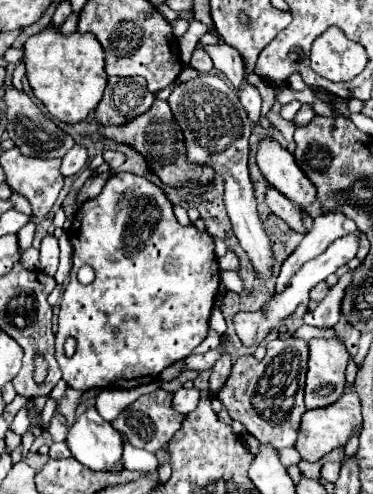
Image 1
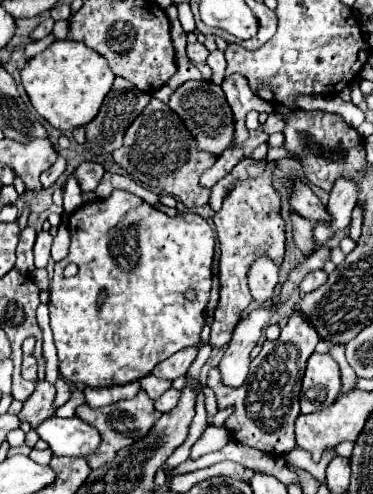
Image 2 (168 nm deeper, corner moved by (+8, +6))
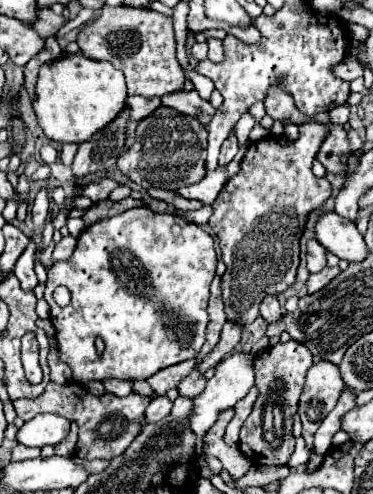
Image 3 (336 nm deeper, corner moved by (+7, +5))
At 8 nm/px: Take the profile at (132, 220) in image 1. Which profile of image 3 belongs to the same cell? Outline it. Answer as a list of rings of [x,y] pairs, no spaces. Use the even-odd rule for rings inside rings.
[[[131,208],[85,228],[73,256],[65,262],[55,262],[47,270],[49,278],[45,284],[45,300],[51,308],[59,358],[73,370],[73,380],[147,380],[163,368],[195,358],[205,342],[205,328],[209,324],[207,300],[215,264],[213,238],[201,226],[189,224],[179,216],[155,214],[149,208]],[[61,284],[71,292],[71,304],[65,308],[53,300],[53,290]],[[95,338],[105,342],[101,358],[95,350]]]

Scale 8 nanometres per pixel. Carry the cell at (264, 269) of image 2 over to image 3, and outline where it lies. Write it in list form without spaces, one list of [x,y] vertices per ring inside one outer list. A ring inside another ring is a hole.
[[[277,296],[265,298],[265,302],[261,304],[261,318],[263,318],[267,324],[279,322],[279,320],[283,318],[283,312],[281,312],[281,306],[279,306],[279,302],[277,302]]]

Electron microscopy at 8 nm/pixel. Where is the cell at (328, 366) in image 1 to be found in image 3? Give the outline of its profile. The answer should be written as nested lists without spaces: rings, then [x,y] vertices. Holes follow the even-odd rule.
[[[317,362],[309,368],[305,376],[305,386],[299,398],[299,416],[303,422],[303,438],[309,448],[309,461],[307,472],[315,472],[321,466],[323,457],[313,452],[315,432],[323,418],[335,408],[341,392],[343,392],[343,380],[339,374],[339,368],[331,362]]]

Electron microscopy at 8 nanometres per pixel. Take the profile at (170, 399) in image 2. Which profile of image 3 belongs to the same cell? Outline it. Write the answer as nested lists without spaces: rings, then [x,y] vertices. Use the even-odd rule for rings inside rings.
[[[159,396],[159,398],[151,400],[151,404],[145,410],[147,422],[159,422],[161,418],[169,416],[171,414],[171,406],[173,406],[173,402],[167,396]]]

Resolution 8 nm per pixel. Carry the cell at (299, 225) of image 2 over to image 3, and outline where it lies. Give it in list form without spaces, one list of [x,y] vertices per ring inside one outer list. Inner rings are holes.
[[[311,240],[307,244],[307,270],[315,274],[321,272],[323,268],[325,268],[325,248],[319,242]]]

